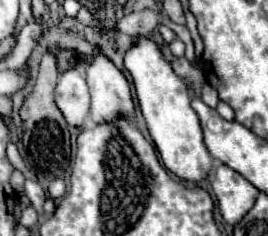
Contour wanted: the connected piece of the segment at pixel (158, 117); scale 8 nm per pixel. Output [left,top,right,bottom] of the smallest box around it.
[125,38,213,182]

